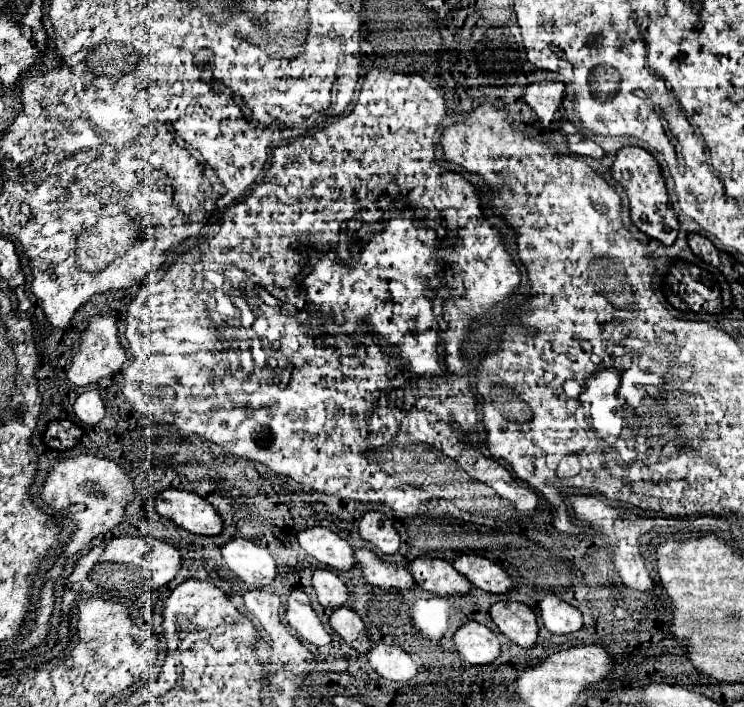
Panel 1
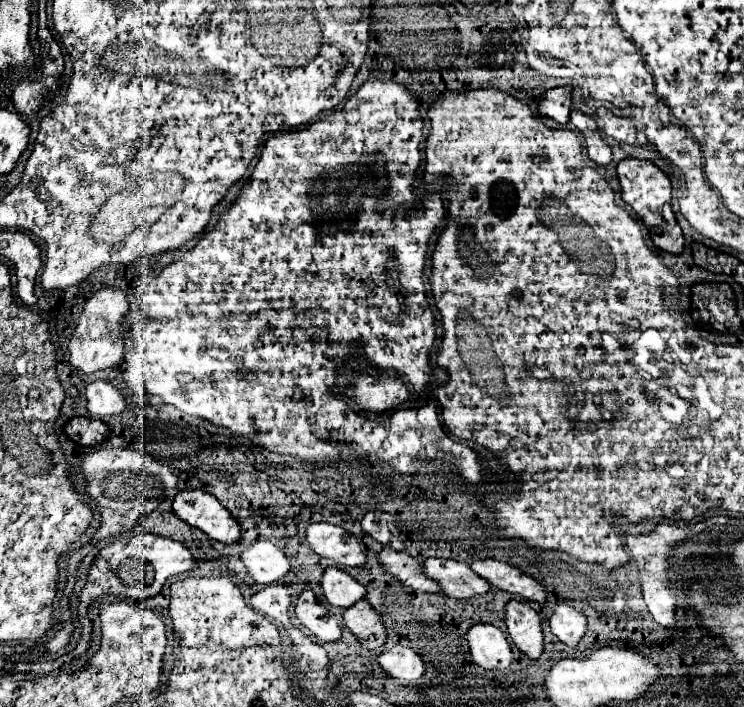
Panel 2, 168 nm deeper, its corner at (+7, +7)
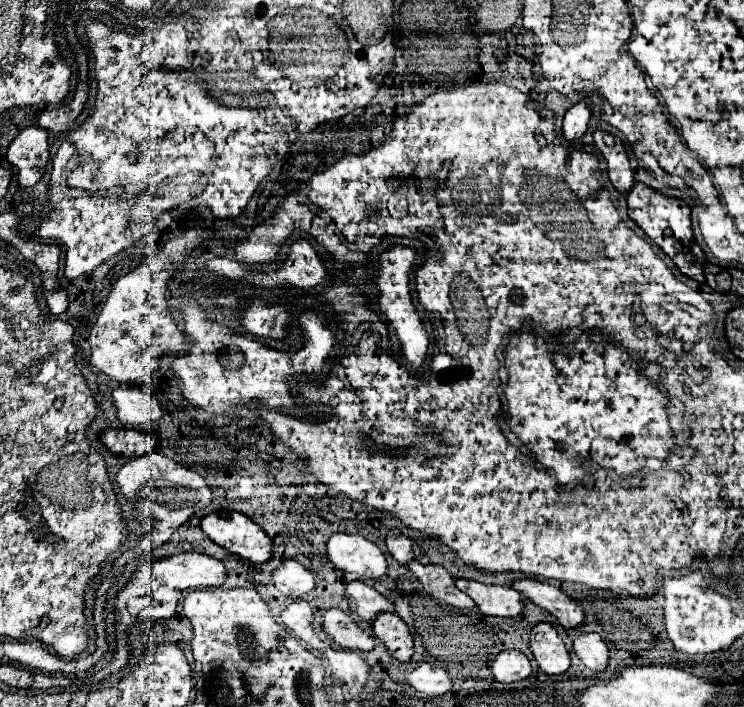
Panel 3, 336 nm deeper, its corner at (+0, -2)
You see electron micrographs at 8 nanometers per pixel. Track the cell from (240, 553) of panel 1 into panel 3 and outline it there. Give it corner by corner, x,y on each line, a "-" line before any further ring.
285,560
283,566
275,570
273,584
277,590
297,600
305,598
315,588
315,576
307,568
303,568
297,560

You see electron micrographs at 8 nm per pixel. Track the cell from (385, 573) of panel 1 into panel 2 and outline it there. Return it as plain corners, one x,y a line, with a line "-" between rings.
382,549
378,553
378,561
386,569
386,573
396,577
404,585
408,585
408,587
412,587
416,591
440,593
438,583
424,577
424,573
420,571
420,563
414,557
410,557
408,553
396,553
392,549

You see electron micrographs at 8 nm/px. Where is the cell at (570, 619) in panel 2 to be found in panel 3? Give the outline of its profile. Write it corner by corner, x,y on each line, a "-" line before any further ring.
581,634
573,642
573,652
593,672
605,672
607,670
609,650
607,650
607,644
601,640
599,634

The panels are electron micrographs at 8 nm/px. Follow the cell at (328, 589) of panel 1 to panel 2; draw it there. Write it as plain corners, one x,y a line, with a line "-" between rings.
328,567
322,573
320,587
328,603
334,607
342,607
342,609
346,609
348,605
354,605
366,595
366,589
338,567

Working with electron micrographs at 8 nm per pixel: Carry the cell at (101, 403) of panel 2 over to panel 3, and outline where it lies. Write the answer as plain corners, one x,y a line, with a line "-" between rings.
117,388
113,390
113,402
117,406
117,418
133,428
157,422
163,416
157,395
145,389

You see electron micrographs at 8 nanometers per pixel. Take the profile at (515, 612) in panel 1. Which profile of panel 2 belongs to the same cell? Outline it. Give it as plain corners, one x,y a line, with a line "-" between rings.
510,601
504,609
504,623
512,643
530,659
542,655
542,625
538,613
522,601

